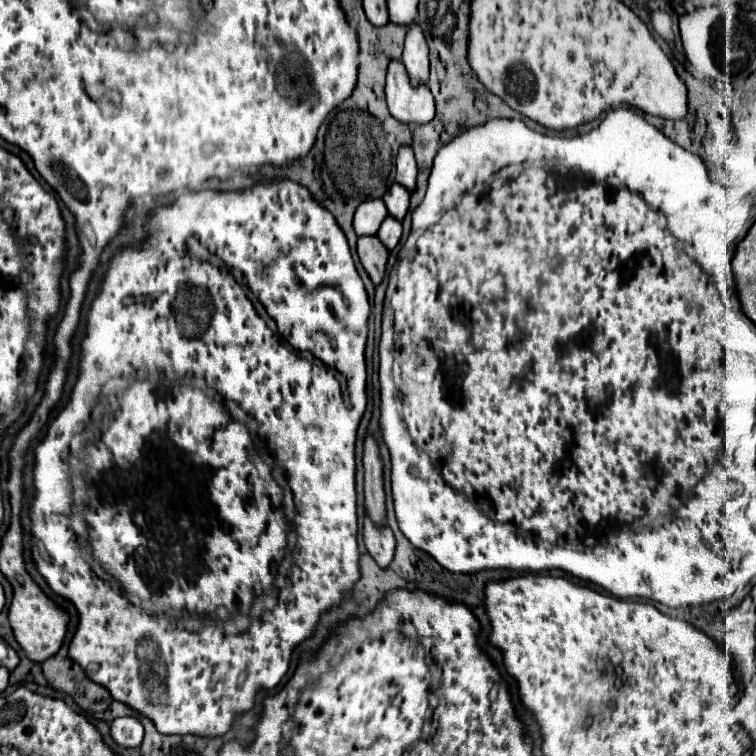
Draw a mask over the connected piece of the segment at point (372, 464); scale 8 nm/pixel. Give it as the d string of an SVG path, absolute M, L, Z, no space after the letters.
M366 436L362 462L364 462L364 496L366 496L368 514L376 524L384 524L386 508L384 508L384 488L382 488L382 462L378 454L378 444L372 436Z

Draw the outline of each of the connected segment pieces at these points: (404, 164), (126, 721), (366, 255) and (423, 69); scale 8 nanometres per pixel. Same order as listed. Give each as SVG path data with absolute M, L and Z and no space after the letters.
M408 144L400 146L398 150L398 158L396 158L396 182L400 182L402 186L406 186L410 192L416 188L416 158L414 158L414 152Z
M122 716L122 718L116 718L112 720L110 724L110 730L112 730L112 736L118 744L126 746L126 748L136 748L142 744L142 738L144 738L144 726L138 718L134 716Z
M360 236L358 256L368 276L372 278L372 282L380 284L384 270L386 270L386 262L388 262L388 248L384 248L384 244L380 244L376 236Z
M412 22L406 26L406 42L404 42L404 54L402 62L408 68L408 74L412 78L412 84L428 82L428 44L424 30L420 22Z

